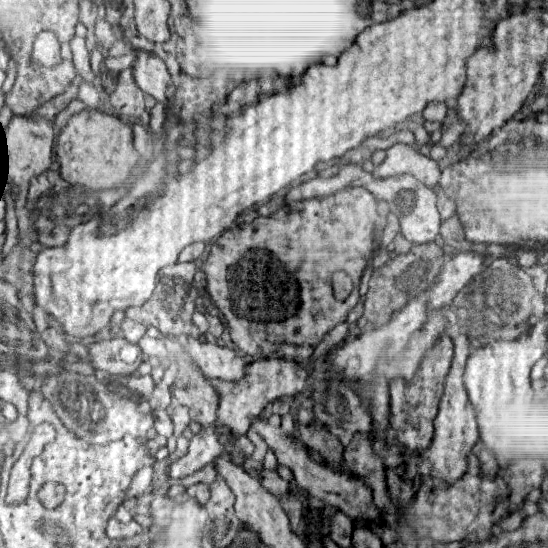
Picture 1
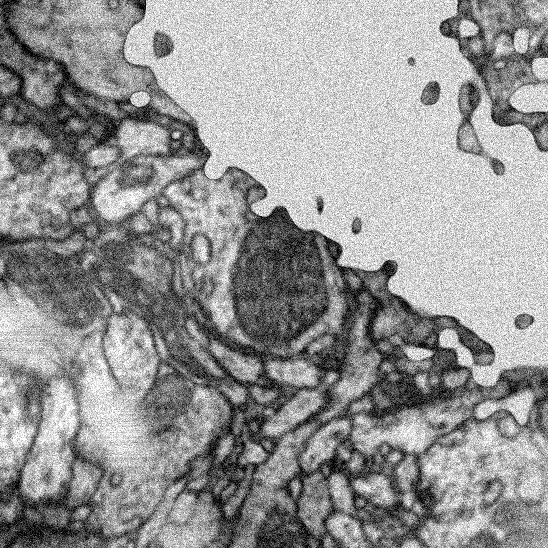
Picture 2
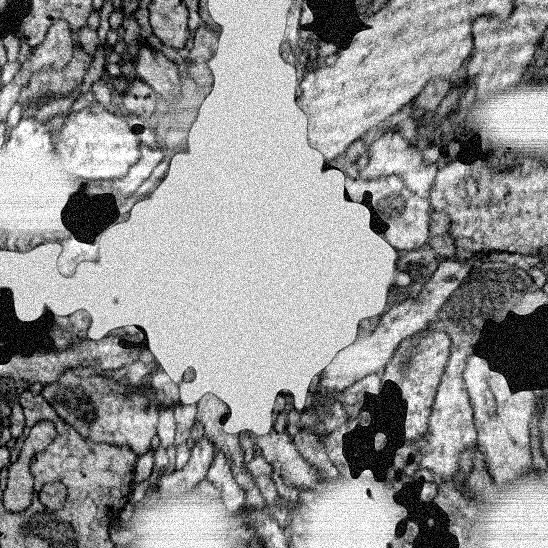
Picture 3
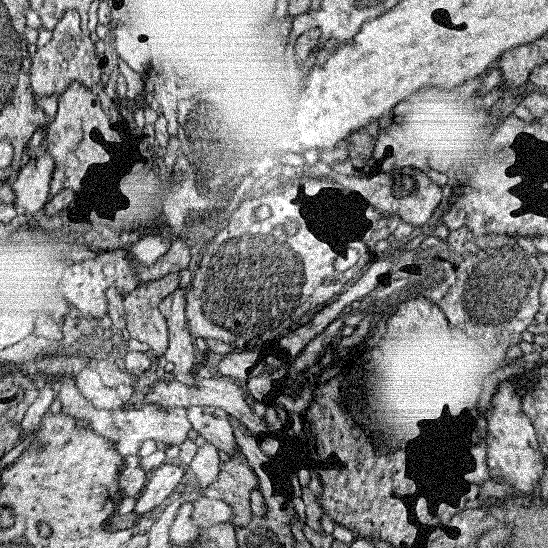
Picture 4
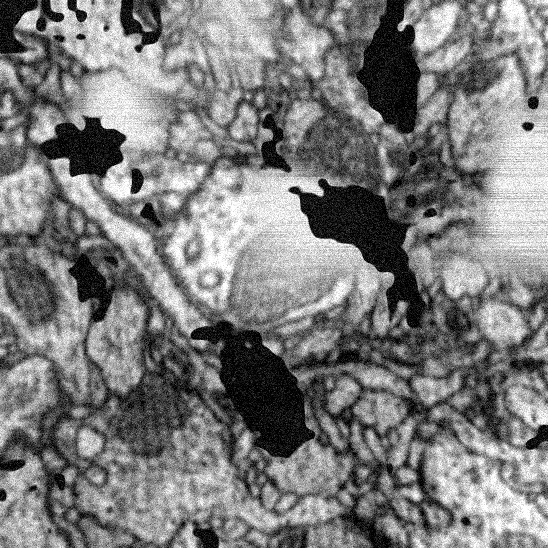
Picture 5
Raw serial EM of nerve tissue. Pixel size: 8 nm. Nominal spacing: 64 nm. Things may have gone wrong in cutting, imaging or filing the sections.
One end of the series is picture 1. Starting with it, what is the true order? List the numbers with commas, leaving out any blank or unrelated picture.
1, 3, 2, 4, 5

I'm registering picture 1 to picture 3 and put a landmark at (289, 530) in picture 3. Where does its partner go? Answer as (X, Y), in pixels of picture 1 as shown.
(308, 535)

